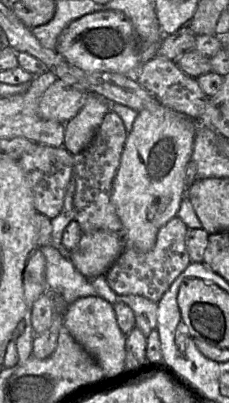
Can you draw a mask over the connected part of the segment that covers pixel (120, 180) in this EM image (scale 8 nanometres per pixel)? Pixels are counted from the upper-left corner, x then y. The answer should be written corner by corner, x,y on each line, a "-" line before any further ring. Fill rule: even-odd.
162,104
156,111
144,109
137,113
121,154
111,196
123,225
125,246
150,251
159,229
177,217
181,201
186,197
185,168
191,161
199,126
198,120

